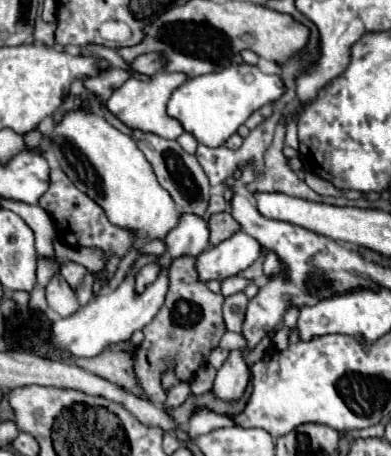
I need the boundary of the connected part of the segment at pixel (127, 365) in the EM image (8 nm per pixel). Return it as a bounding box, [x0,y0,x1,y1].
[75,349,147,399]

